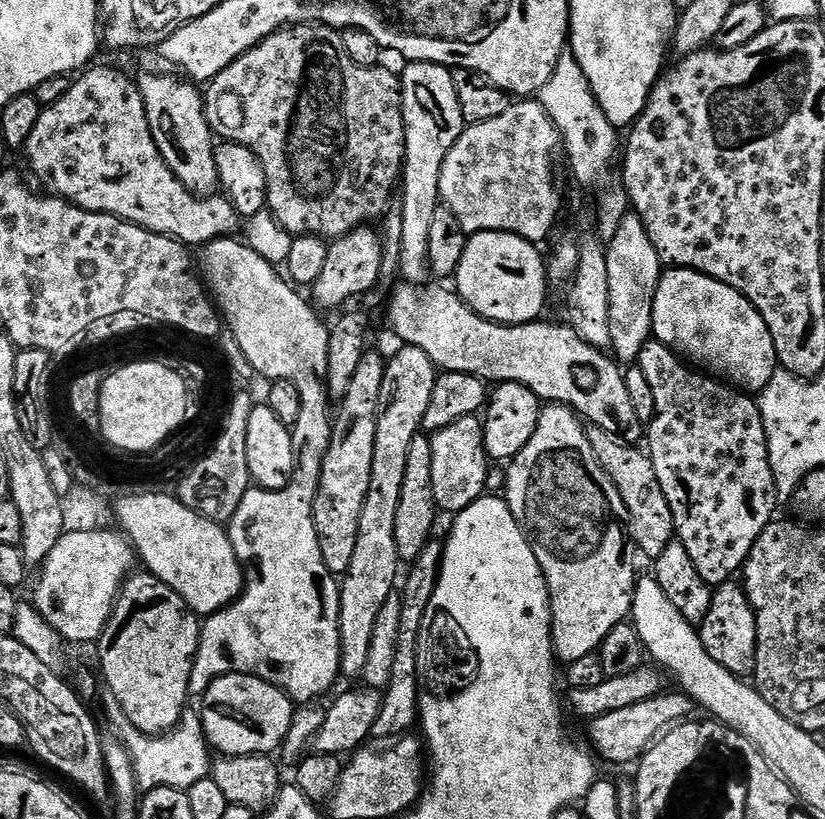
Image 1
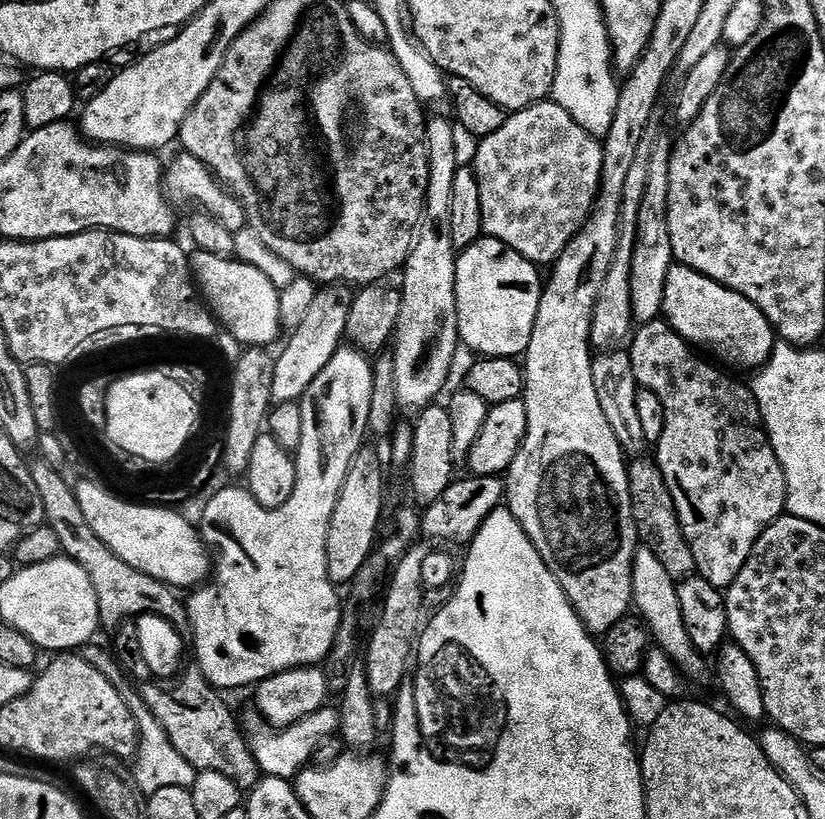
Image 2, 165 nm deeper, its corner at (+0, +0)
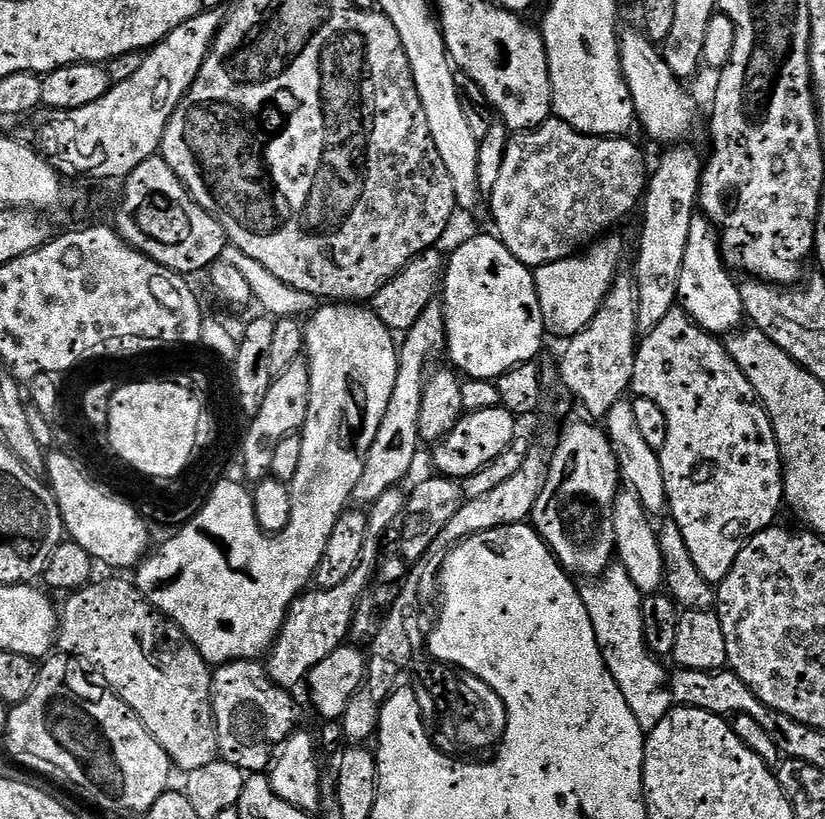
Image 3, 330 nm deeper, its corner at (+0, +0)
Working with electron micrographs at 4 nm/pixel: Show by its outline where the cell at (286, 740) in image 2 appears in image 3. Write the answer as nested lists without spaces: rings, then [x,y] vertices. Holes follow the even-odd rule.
[[[231,660],[229,664],[219,665],[212,674],[212,709],[216,719],[216,733],[218,734],[218,746],[220,747],[219,759],[230,762],[238,766],[245,774],[260,774],[271,765],[280,745],[285,744],[290,737],[297,731],[296,723],[300,720],[300,708],[296,705],[296,700],[291,691],[287,688],[280,688],[269,678],[265,665],[260,660]]]

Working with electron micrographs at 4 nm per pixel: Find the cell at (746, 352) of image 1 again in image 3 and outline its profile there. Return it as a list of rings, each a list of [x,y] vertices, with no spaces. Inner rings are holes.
[[[703,214],[693,216],[690,238],[686,238],[686,258],[682,258],[676,298],[679,307],[702,331],[710,332],[717,338],[723,337],[723,332],[735,333],[741,327],[739,324],[746,320],[740,284],[735,278],[720,254],[718,232],[712,221]]]

